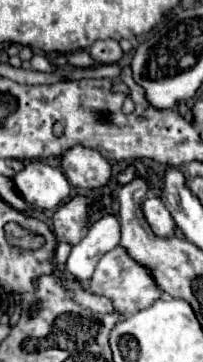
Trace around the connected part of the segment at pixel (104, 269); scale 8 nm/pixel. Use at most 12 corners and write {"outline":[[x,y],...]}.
{"outline":[[122,250],[100,258],[88,290],[122,316],[162,296]]}

